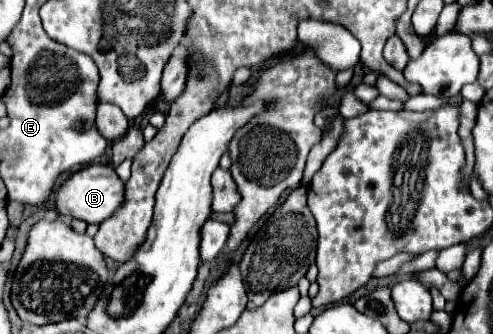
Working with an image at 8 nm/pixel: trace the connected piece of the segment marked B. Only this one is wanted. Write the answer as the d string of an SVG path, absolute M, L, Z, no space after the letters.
M92 164L86 166L74 174L70 174L58 188L56 192L56 212L62 216L78 218L84 222L96 222L100 224L102 220L110 218L114 210L124 202L124 184L116 176L112 166L102 166L102 164Z

